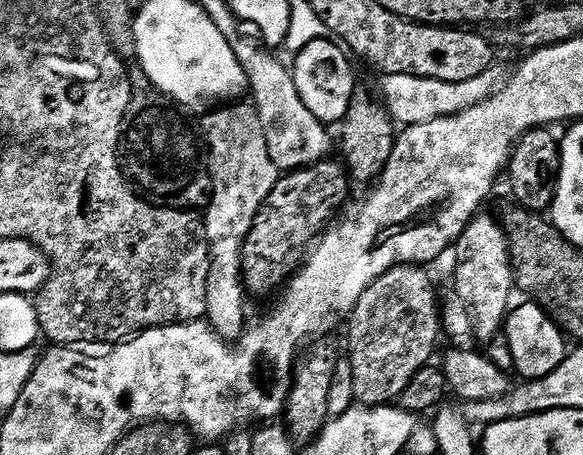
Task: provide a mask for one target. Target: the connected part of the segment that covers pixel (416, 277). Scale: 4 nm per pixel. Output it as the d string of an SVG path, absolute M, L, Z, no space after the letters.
M398 264L376 278L376 281L367 288L358 298L356 309L352 312L348 328L347 359L353 368L353 394L355 403L360 406L375 406L378 404L391 405L399 401L403 392L404 380L413 379L418 370L429 367L432 351L436 348L436 339L442 331L442 300L436 297L436 288L428 277L429 269L418 264Z

